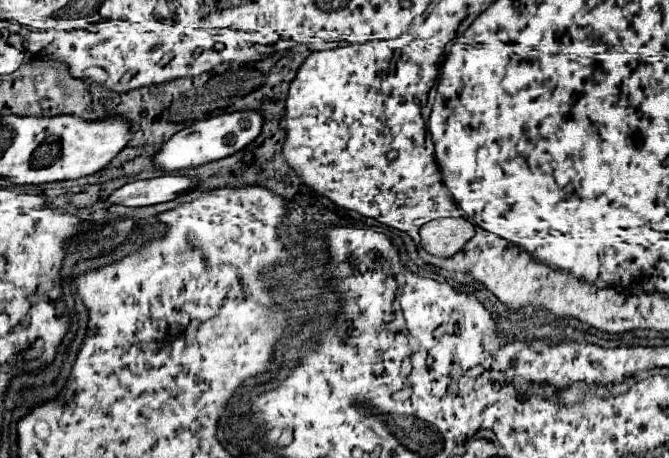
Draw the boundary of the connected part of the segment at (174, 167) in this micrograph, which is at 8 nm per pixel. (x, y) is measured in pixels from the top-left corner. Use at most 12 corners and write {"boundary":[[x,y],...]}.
{"boundary":[[222,113],[178,131],[154,157],[164,171],[234,155],[264,125]]}

